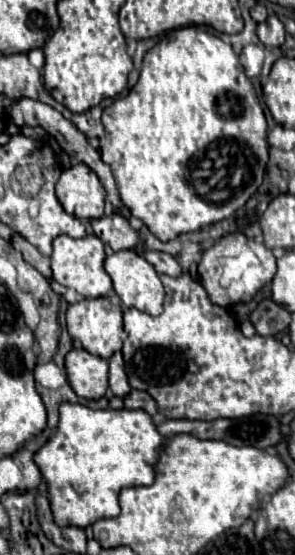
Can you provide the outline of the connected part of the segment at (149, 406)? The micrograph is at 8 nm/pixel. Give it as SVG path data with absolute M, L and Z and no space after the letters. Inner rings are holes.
M130 389L130 393L124 397L124 407L126 409L144 409L150 415L154 415L158 411L154 399L148 393L142 393L138 389Z

